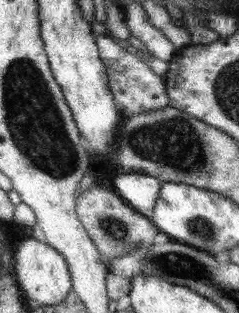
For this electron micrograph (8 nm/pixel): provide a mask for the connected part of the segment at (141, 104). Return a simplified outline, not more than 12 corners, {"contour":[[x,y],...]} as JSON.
{"contour":[[96,35],[126,118],[168,107],[163,76]]}

